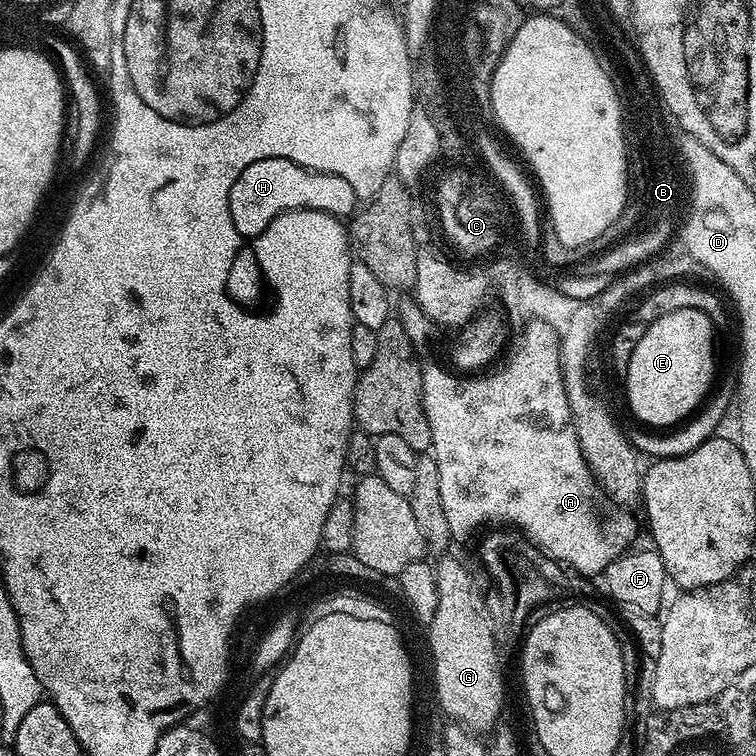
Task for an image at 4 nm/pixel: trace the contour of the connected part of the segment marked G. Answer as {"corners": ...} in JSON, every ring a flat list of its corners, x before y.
{"corners":[[452,554,437,560,440,561,435,561,434,571,438,610,434,610,434,618,427,624,436,652,437,673,433,676,433,687,437,704,447,719,460,723,469,731,484,734,499,723,506,674,497,669,496,656,492,656,492,640,488,640,489,618,482,606,480,609,480,596,467,566,455,560]]}

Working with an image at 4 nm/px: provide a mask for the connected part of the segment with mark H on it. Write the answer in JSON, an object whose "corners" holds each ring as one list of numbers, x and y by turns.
{"corners":[[262,158,258,162,250,162,250,166,246,166,230,186,230,218,240,237,254,238,262,234,274,218,287,212,297,212,299,208,318,210,337,218,347,217,353,211,352,200,354,193,344,176,313,172,311,168,304,168,286,158]]}

